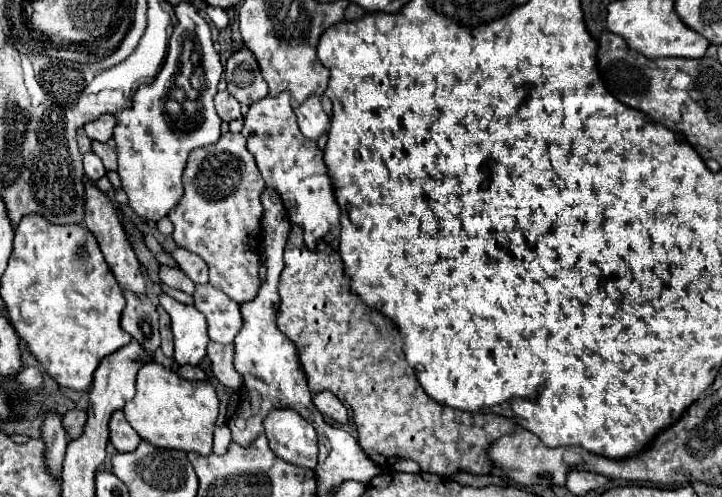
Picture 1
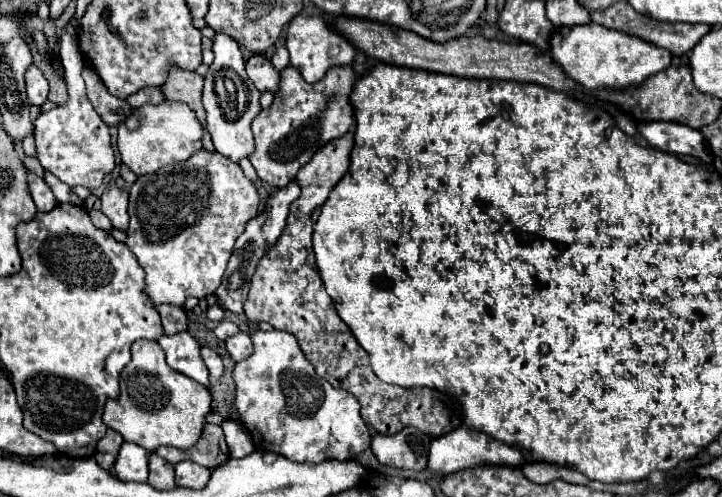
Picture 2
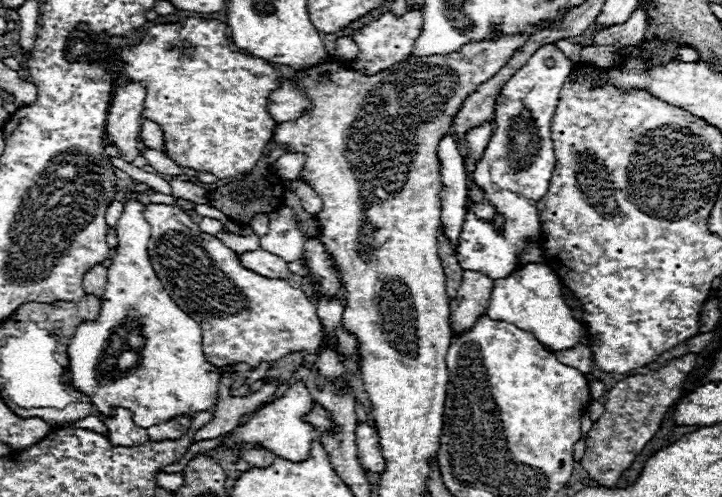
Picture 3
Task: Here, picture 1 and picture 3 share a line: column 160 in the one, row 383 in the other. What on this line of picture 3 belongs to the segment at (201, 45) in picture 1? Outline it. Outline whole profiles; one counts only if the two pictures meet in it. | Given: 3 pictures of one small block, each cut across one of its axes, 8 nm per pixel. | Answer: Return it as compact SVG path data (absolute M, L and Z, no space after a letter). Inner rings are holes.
M130 198L124 204L124 212L114 228L118 234L118 248L112 258L112 266L108 268L108 284L100 316L98 320L80 324L68 342L66 352L70 360L72 388L86 394L98 414L112 416L114 408L130 410L134 424L140 428L156 426L180 414L196 414L212 408L218 396L218 368L208 364L204 358L200 326L172 302L152 270L146 250L150 224L144 220L144 204Z

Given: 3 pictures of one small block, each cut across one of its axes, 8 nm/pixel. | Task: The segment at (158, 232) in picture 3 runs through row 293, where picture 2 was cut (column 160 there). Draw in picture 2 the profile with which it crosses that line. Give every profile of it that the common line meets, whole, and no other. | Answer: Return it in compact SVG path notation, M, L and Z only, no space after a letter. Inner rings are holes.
M200 148L194 156L190 156L188 160L184 160L182 164L170 164L166 168L160 168L158 172L152 172L150 176L138 176L138 180L132 184L130 188L130 206L128 206L128 214L130 214L130 228L128 228L128 238L126 238L126 246L134 252L134 256L138 258L140 266L144 268L146 272L146 294L150 296L150 300L154 302L154 306L158 304L176 304L176 306L182 306L184 300L188 296L196 296L196 298L204 298L206 294L214 294L214 290L218 288L222 276L224 276L224 270L226 270L226 264L232 256L232 250L234 250L234 242L236 238L242 234L244 226L248 224L250 218L254 218L258 214L258 192L254 188L254 184L244 176L242 168L230 160L226 160L224 156L220 156L218 152L208 152L204 148Z

